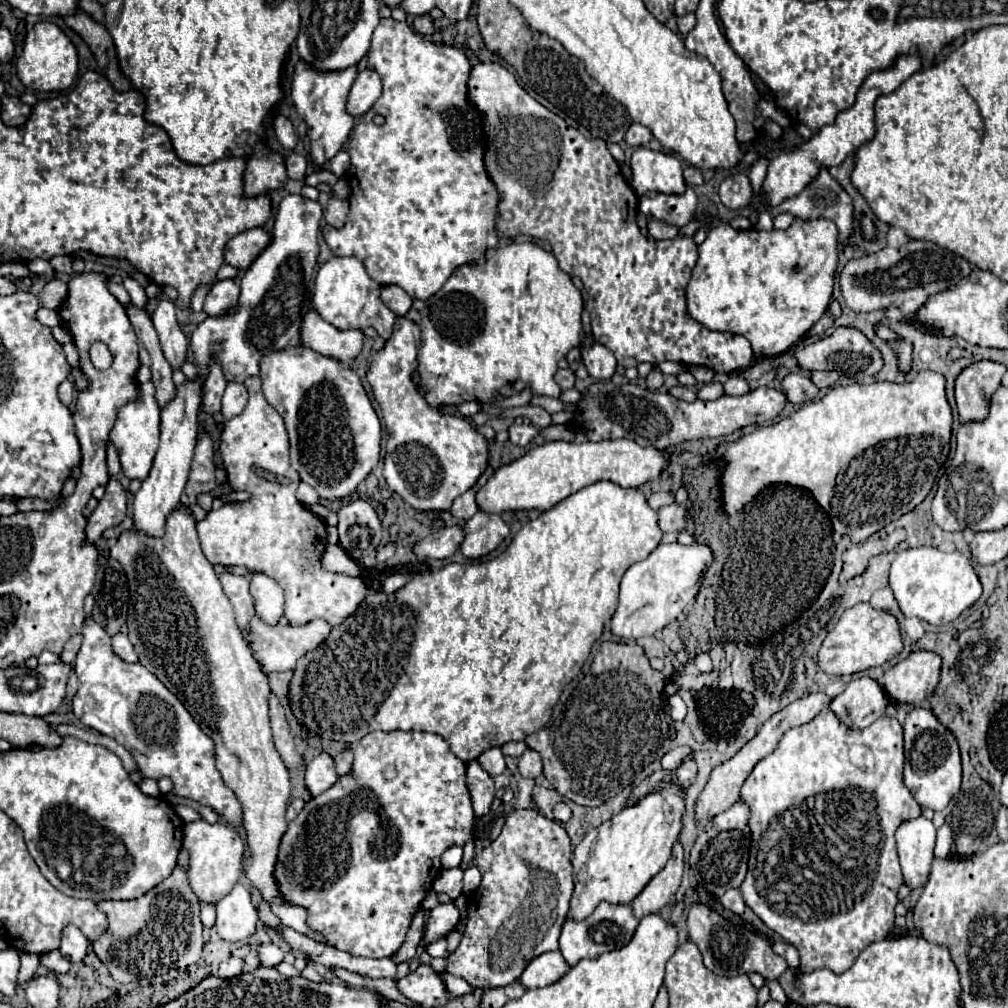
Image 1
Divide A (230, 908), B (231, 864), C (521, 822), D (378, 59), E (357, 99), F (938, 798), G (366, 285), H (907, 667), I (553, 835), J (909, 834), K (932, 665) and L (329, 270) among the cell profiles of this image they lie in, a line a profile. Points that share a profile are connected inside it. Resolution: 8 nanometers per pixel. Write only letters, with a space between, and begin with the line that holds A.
A
B
C I
D
E
F
G L
H K
J

